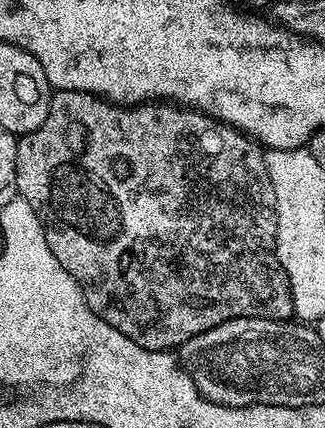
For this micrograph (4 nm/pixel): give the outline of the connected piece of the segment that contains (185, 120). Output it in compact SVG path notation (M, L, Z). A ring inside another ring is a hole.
M54 90L50 96L48 120L40 124L35 134L24 134L17 139L16 188L17 197L28 200L40 216L42 227L52 248L52 256L62 265L82 289L86 306L100 320L112 324L128 340L149 350L173 351L183 346L200 329L198 314L214 314L214 322L227 322L235 316L261 316L277 322L289 319L294 313L290 299L290 284L276 252L276 192L268 172L263 147L254 139L218 119L177 104L156 102L141 106L124 107L97 94L85 94L79 90Z

